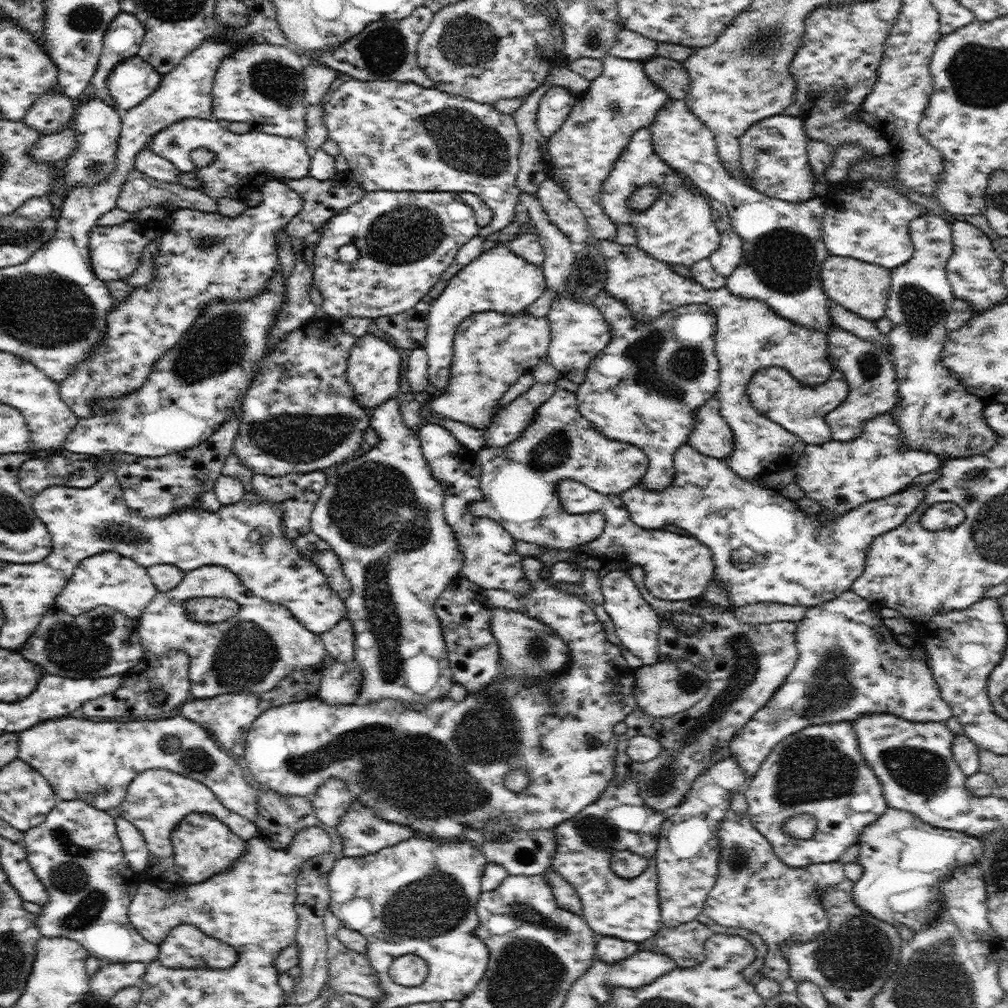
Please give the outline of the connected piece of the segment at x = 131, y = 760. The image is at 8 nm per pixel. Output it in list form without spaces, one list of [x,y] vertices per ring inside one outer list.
[[[172,716],[172,718],[155,719],[154,721],[94,722],[94,720],[59,717],[56,720],[40,722],[26,730],[19,731],[18,734],[17,757],[34,770],[38,770],[50,783],[59,799],[88,801],[90,805],[106,811],[108,808],[116,808],[124,802],[126,791],[138,773],[153,768],[165,768],[189,779],[202,782],[212,790],[216,798],[227,809],[258,825],[258,819],[256,819],[258,796],[255,785],[244,779],[240,766],[234,762],[234,758],[230,758],[228,752],[217,741],[212,739],[212,736],[207,733],[207,729],[188,718]]]

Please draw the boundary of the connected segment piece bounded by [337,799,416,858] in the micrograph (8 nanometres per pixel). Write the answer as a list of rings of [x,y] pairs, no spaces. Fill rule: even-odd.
[[[356,799],[337,826],[345,856],[360,858],[415,836],[410,826],[386,822]]]

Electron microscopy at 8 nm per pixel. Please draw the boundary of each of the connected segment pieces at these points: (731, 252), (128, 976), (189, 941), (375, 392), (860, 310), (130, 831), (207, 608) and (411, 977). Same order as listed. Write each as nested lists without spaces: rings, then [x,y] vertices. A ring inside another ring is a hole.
[[[711,199],[710,208],[712,208],[712,218],[718,227],[721,240],[719,247],[710,254],[708,260],[718,274],[729,277],[742,262],[742,257],[744,257],[743,243],[738,234],[734,233],[729,212],[725,206]]]
[[[102,962],[100,969],[90,979],[88,988],[94,996],[107,1002],[118,990],[140,983],[146,969],[147,963],[145,962]]]
[[[182,922],[182,924],[174,926],[162,944],[158,946],[157,959],[162,965],[173,969],[210,968],[216,970],[234,966],[238,960],[238,952],[234,947],[209,937],[198,926],[194,926],[190,922]]]
[[[366,333],[363,337],[357,337],[349,359],[346,361],[346,376],[354,389],[354,396],[358,404],[366,408],[368,412],[384,401],[396,396],[400,387],[400,352],[398,348],[386,340],[380,339],[374,334]]]
[[[830,255],[822,264],[820,276],[824,292],[836,304],[854,312],[866,320],[876,321],[885,316],[891,289],[892,269],[884,268],[870,262],[858,262],[852,257]]]
[[[122,817],[115,818],[115,825],[126,861],[130,863],[132,870],[140,874],[149,860],[148,844],[142,832],[132,822]]]
[[[201,597],[186,604],[189,619],[203,624],[218,624],[235,617],[239,605],[226,598]]]
[[[408,953],[394,959],[388,968],[395,983],[405,987],[421,988],[428,976],[427,962],[417,954]]]

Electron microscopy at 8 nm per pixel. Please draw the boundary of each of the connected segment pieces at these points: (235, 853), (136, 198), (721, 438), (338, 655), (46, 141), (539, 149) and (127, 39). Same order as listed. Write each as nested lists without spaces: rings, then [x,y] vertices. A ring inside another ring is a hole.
[[[194,812],[177,824],[171,835],[171,844],[180,878],[186,883],[195,885],[219,874],[232,861],[238,860],[246,850],[247,842],[212,814]]]
[[[135,168],[128,174],[117,200],[117,207],[130,214],[146,206],[157,208],[166,204],[204,212],[218,211],[217,200],[206,195],[204,191],[188,188],[180,182],[160,182]]]
[[[717,394],[694,410],[694,429],[687,443],[700,454],[714,458],[724,459],[732,453],[734,434],[720,414]]]
[[[344,618],[332,630],[321,634],[327,655],[336,662],[350,662],[354,659],[354,626]]]
[[[73,127],[60,130],[59,133],[42,135],[38,143],[32,146],[30,155],[39,162],[54,163],[62,159],[70,159],[76,150],[77,141]]]
[[[544,81],[527,98],[523,98],[520,108],[511,115],[522,138],[518,153],[517,186],[526,193],[536,194],[540,184],[552,177],[550,171],[553,166],[548,152],[548,139],[540,134],[536,125],[542,94],[552,86],[550,82]]]
[[[120,11],[110,22],[106,34],[103,36],[100,62],[91,80],[94,87],[94,98],[100,98],[103,102],[113,106],[112,98],[106,88],[106,79],[119,62],[138,54],[144,34],[142,23],[139,18],[136,18],[134,12]]]

